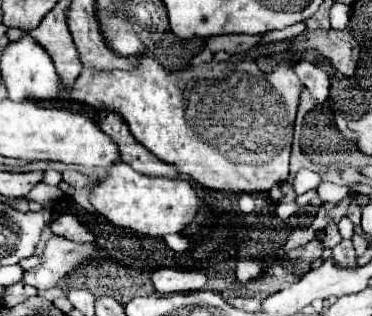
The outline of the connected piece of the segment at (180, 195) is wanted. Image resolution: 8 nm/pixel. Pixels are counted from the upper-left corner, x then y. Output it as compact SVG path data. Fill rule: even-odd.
M124 162L114 164L112 174L96 182L90 192L90 204L114 226L130 228L146 236L166 236L182 232L198 212L198 196L188 180L172 180L162 176L152 178L136 172L130 164Z

